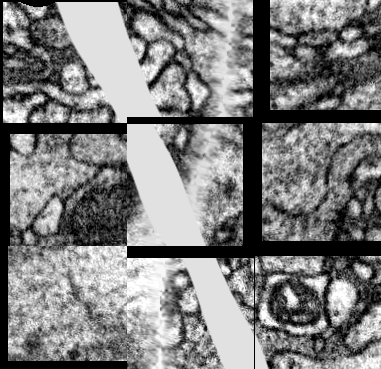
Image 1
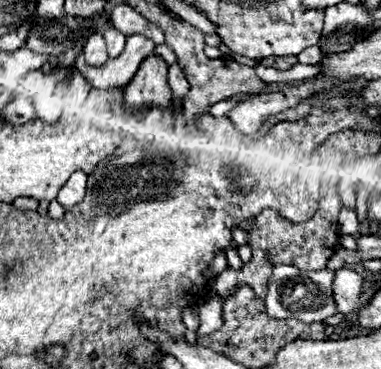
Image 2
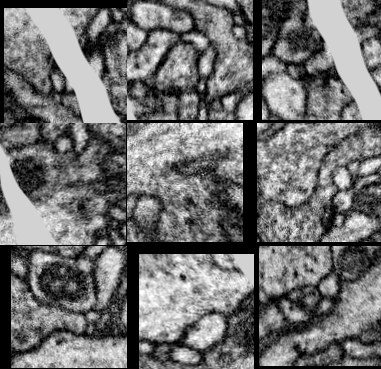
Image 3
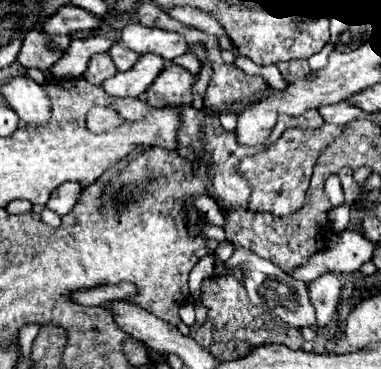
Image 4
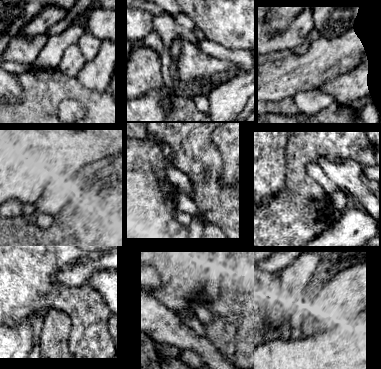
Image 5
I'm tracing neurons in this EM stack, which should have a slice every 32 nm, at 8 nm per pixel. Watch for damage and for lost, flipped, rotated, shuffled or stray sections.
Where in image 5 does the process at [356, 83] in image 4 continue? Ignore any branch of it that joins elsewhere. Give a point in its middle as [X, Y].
[282, 77]

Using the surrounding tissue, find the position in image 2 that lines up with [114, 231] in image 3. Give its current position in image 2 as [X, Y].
[231, 250]

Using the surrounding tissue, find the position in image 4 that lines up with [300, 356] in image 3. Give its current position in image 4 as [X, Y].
[280, 120]

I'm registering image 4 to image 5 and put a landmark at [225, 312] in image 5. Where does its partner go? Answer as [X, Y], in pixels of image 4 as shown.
[203, 309]

